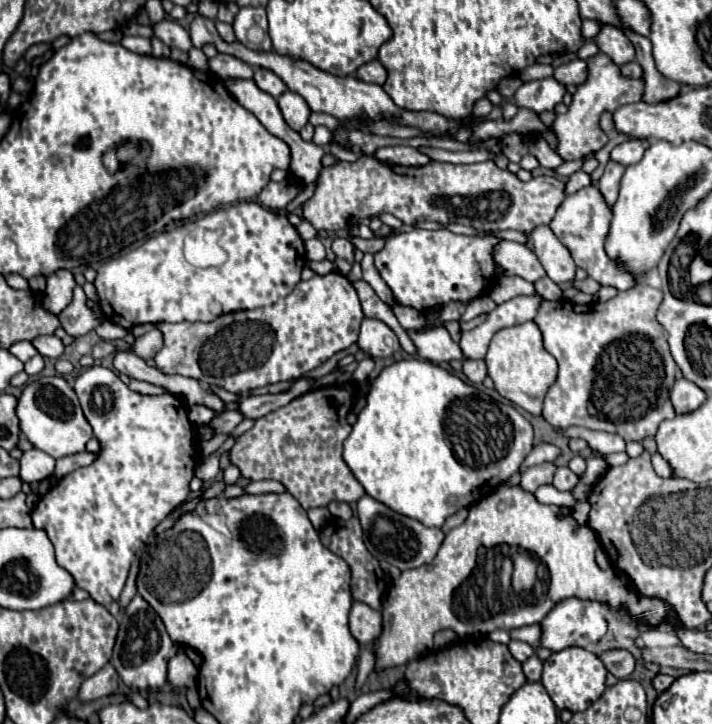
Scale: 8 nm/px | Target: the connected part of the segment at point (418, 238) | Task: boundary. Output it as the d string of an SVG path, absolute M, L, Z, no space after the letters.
M413 229L387 239L385 247L373 257L375 267L391 289L395 301L399 305L429 313L433 307L443 307L449 301L467 303L483 295L487 285L491 285L497 275L497 263L493 261L493 249L497 243L499 237L491 233L481 237L455 235L447 229Z

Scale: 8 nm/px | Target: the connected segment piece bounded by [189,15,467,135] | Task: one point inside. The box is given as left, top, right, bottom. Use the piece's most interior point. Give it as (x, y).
(345, 97)

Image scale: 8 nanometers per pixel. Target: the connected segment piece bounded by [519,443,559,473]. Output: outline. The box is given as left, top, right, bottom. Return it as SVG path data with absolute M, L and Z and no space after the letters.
M539 445L539 447L533 447L531 453L525 457L523 465L521 465L521 471L519 473L525 473L529 467L533 465L539 465L539 463L545 463L545 461L553 461L555 457L559 457L559 449L555 445Z

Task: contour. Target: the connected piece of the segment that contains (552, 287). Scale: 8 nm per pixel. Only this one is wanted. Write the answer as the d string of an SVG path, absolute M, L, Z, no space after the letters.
M547 276L535 282L534 287L535 291L545 300L559 301L563 299L563 291Z

